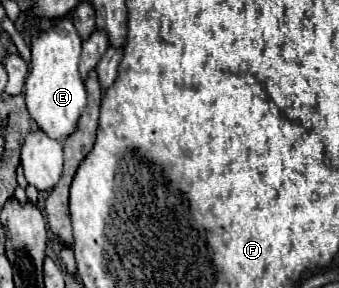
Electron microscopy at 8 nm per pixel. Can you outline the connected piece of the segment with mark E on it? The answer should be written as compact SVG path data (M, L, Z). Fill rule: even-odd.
M68 18L56 20L52 30L38 32L32 40L32 72L24 90L26 106L38 128L54 140L64 140L74 134L80 114L86 108L86 88L78 72L80 46L82 40Z

